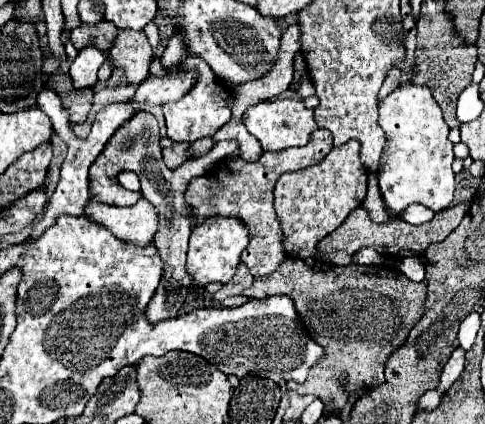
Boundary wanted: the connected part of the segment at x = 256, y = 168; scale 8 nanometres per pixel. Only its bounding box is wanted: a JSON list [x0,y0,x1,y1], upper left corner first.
[186,129,332,277]

